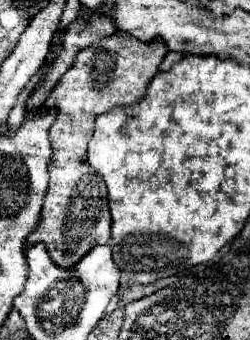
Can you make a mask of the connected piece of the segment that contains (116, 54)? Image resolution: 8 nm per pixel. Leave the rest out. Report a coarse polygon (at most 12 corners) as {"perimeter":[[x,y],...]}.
{"perimeter":[[117,31],[81,49],[47,97],[59,115],[27,245],[73,267],[111,237],[89,181],[95,119],[135,103],[167,47]]}

